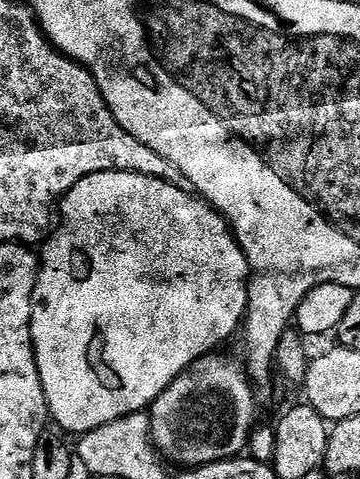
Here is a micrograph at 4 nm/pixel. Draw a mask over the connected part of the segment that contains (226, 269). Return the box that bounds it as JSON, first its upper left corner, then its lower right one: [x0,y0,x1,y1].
[30,170,250,436]

